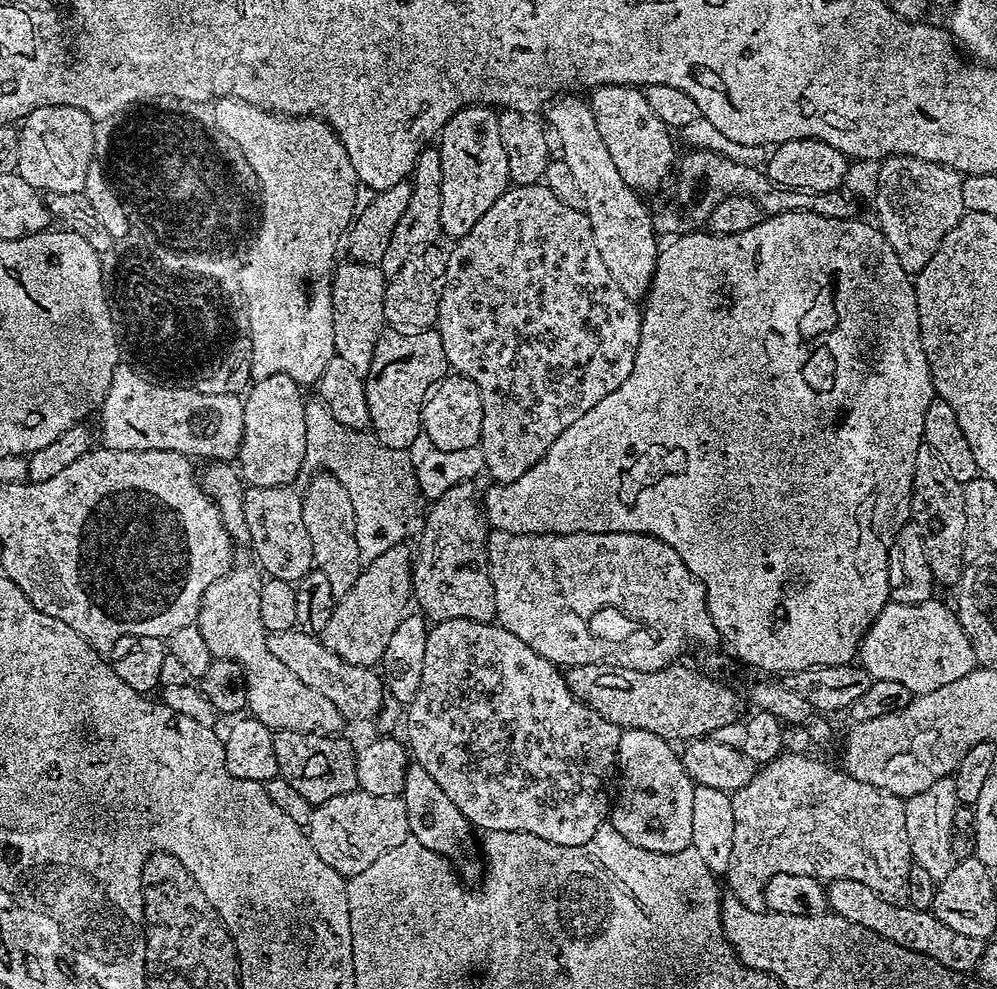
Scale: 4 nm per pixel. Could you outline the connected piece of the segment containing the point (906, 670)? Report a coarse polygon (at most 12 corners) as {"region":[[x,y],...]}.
{"region":[[939,598],[885,604],[860,642],[873,680],[918,696],[978,667]]}

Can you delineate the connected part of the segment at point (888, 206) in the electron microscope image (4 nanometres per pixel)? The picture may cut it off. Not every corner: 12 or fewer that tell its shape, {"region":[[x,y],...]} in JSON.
{"region":[[885,156],[875,223],[921,272],[966,209],[964,176]]}

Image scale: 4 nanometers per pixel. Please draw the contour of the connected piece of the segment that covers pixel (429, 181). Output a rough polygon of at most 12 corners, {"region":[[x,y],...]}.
{"region":[[420,152],[409,206],[378,267],[398,274],[418,246],[441,239],[442,158]]}

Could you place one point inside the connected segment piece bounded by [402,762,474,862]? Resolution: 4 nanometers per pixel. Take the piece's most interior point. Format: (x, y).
(434, 820)

